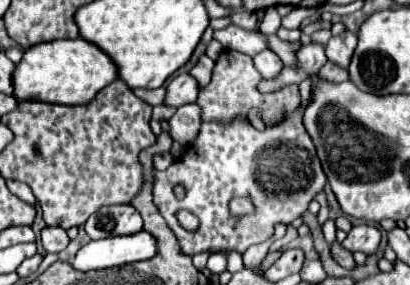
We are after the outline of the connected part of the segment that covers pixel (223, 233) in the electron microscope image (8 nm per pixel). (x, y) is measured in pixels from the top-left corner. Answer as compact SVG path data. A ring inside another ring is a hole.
M298 109L294 115L286 117L284 123L266 131L256 131L242 119L236 119L230 125L202 123L196 141L186 147L184 155L166 171L154 173L154 203L186 255L220 249L236 249L238 253L244 253L250 245L266 241L276 223L292 223L300 217L308 209L314 195L326 185L326 175L322 173L314 145L302 125L302 111ZM176 183L186 185L184 199L174 197L172 187ZM236 195L254 197L256 213L250 217L232 219L228 215L228 201ZM180 209L186 209L198 217L200 225L196 231L188 231L178 223L176 213Z

